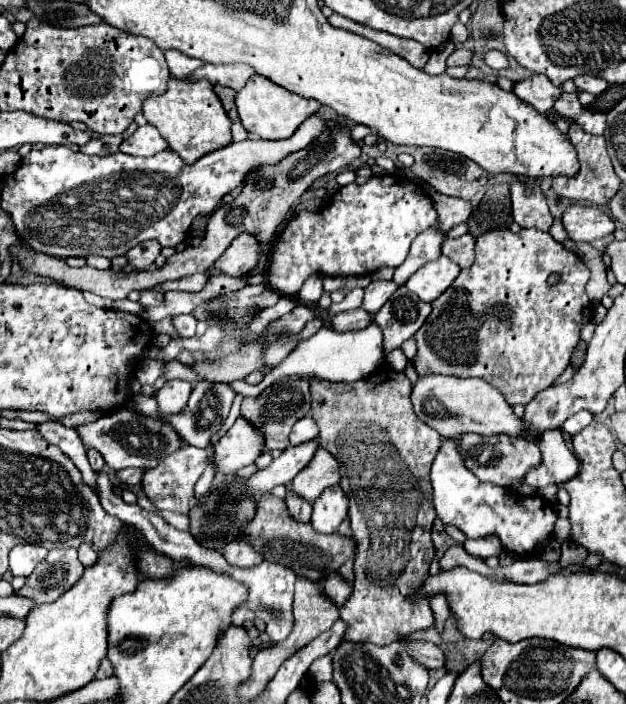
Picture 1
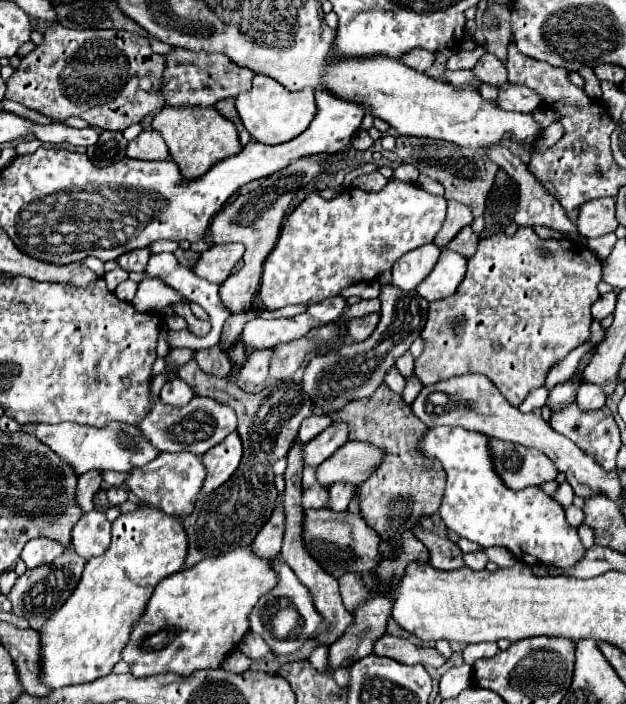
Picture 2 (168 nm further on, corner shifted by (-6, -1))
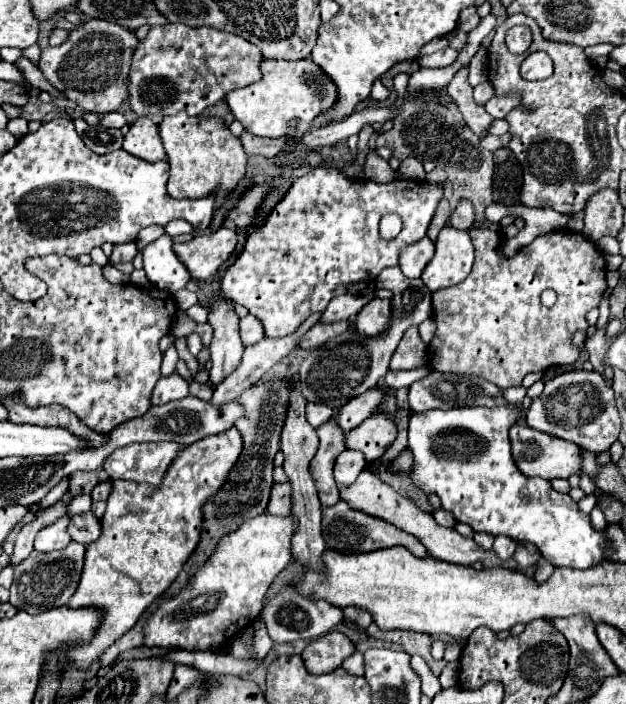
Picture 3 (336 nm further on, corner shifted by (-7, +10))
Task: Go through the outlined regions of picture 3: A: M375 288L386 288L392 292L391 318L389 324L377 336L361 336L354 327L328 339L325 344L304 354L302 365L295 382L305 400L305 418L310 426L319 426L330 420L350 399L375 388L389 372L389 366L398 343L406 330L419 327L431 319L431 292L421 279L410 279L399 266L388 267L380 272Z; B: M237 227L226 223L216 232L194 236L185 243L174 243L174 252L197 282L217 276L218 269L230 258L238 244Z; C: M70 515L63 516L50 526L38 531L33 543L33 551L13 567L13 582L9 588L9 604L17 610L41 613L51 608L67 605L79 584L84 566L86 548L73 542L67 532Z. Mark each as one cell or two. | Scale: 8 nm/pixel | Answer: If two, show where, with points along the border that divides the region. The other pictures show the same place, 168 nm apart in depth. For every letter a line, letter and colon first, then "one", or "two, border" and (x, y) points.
A: two, border (307, 402), (325, 403), (335, 410)
B: one
C: two, border (71, 543), (68, 543), (62, 549), (44, 552), (33, 551)

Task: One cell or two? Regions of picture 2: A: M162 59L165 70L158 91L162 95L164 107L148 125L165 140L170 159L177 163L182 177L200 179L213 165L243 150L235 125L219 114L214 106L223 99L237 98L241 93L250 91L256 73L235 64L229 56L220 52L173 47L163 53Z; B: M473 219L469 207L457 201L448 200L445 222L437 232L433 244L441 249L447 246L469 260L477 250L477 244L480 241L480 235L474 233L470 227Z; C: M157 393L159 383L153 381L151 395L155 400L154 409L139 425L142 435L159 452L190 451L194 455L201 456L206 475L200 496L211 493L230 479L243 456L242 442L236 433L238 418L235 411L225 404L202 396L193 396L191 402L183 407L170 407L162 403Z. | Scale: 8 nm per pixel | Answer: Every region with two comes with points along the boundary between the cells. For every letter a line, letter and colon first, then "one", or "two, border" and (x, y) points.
A: two, border (164, 106), (169, 105), (177, 109), (213, 107)
B: two, border (469, 226), (467, 224), (463, 226), (450, 239), (447, 245)
C: two, border (235, 432), (229, 433), (201, 456)

